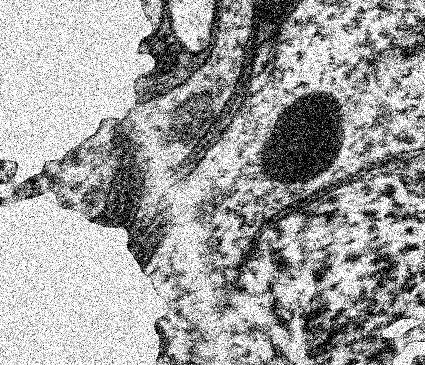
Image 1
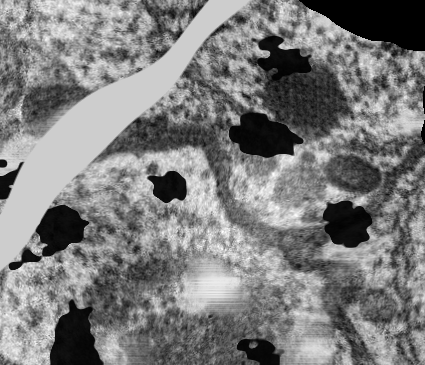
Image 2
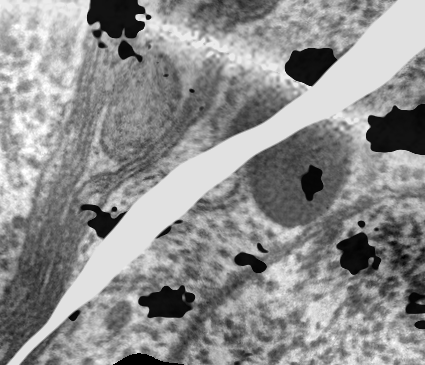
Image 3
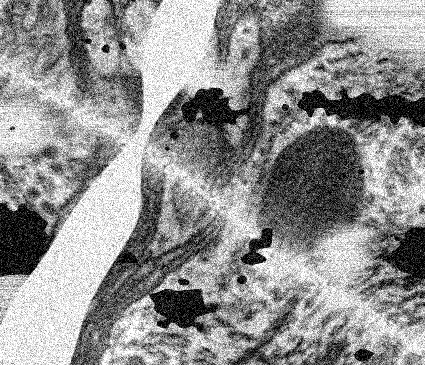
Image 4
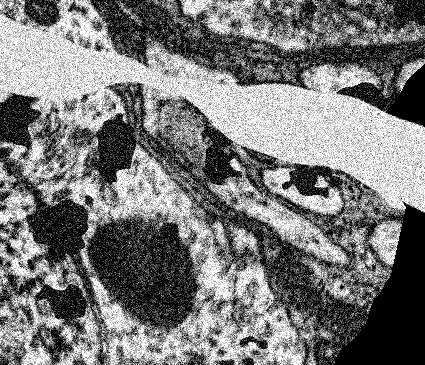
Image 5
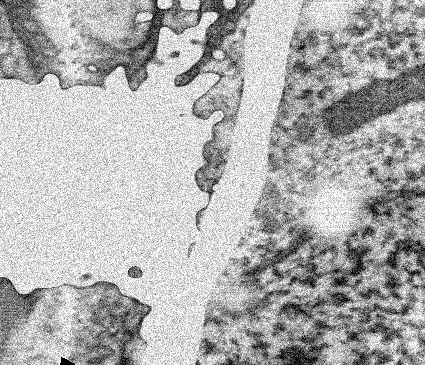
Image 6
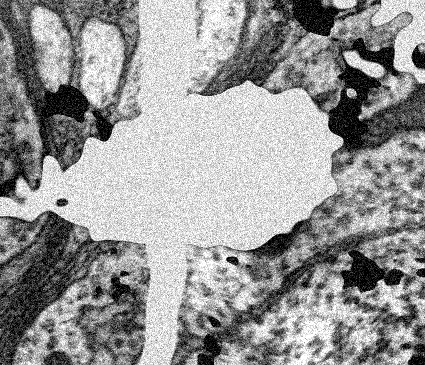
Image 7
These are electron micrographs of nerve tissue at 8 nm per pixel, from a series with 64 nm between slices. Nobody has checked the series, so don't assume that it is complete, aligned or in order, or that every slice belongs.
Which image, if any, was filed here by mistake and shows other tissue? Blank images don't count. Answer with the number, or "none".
2

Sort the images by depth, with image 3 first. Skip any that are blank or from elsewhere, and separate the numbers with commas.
3, 4, 5, 1, 7, 6

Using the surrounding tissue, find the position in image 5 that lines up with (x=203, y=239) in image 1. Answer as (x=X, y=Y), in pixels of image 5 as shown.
(x=71, y=168)

